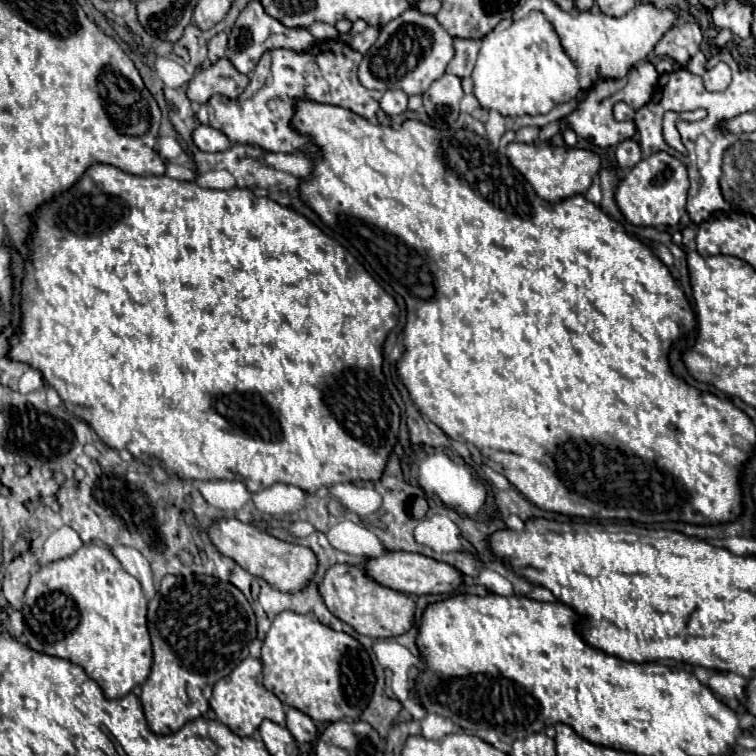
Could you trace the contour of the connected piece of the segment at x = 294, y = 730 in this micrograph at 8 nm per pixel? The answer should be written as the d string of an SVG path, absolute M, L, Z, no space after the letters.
M287 708L285 712L287 716L287 730L293 734L293 738L303 744L303 742L313 742L317 738L317 728L315 728L315 722L305 716L303 712L299 712L297 708Z

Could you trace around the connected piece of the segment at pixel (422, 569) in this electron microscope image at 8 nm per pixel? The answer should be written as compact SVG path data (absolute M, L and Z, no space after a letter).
M385 552L379 558L371 558L365 566L367 574L377 580L379 584L393 588L397 592L421 596L421 594L449 594L457 590L463 582L463 574L453 568L451 564L439 562L435 558L423 556L423 554L413 554L413 552Z

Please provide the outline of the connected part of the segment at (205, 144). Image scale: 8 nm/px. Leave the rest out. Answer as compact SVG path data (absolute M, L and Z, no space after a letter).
M199 124L197 130L193 132L193 140L197 148L201 148L203 152L223 152L231 148L231 140L221 130L203 124Z

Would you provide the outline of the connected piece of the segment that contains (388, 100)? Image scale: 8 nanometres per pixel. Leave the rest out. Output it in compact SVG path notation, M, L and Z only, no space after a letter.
M387 90L381 98L381 108L387 116L399 116L407 110L407 94L401 90Z

